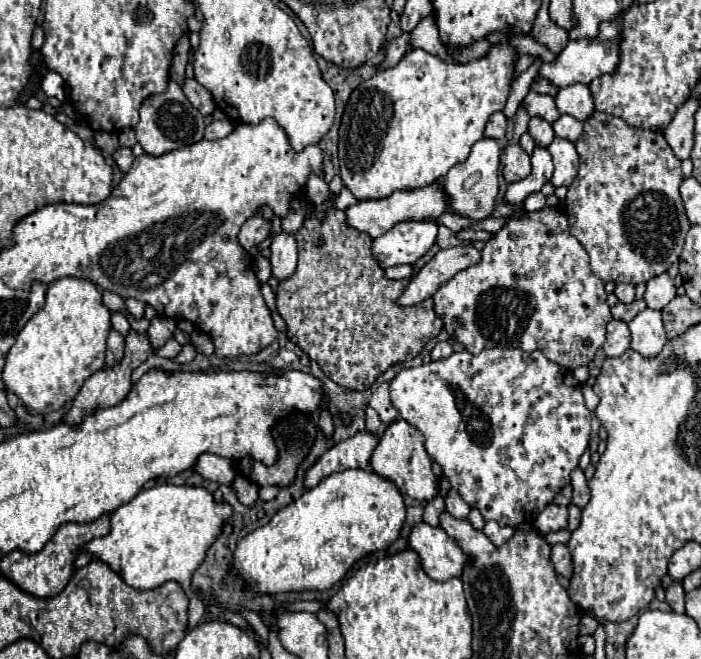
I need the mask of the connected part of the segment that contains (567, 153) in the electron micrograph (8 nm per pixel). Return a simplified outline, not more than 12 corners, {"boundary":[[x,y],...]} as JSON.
{"boundary":[[554,138],[552,184],[570,186],[580,164],[574,144]]}

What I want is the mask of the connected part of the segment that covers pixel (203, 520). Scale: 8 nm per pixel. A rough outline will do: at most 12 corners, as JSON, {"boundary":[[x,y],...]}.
{"boundary":[[156,484],[84,546],[138,590],[178,582],[188,628],[206,609],[194,570],[232,506]]}

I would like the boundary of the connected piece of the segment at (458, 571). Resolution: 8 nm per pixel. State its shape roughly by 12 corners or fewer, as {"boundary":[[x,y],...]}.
{"boundary":[[420,522],[410,548],[434,580],[462,576],[468,556],[440,526]]}

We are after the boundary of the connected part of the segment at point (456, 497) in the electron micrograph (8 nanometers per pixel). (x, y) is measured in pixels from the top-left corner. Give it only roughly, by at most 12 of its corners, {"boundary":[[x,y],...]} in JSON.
{"boundary":[[450,488],[444,500],[454,518],[466,518],[470,506]]}

